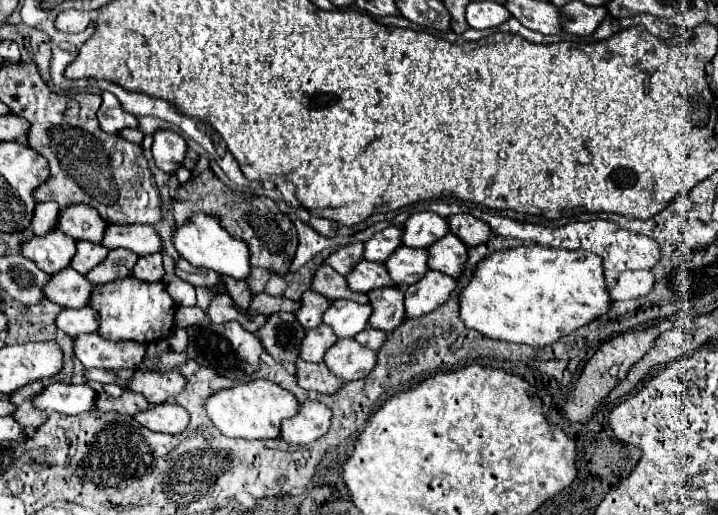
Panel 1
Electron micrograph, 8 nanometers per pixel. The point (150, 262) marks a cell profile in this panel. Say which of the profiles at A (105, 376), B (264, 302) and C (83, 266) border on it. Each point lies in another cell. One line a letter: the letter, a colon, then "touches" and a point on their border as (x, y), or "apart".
A: apart
B: apart
C: apart

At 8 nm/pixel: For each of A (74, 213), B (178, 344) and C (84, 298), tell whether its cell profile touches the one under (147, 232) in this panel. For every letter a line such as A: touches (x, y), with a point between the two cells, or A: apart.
A: touches (104, 234)
B: apart
C: apart

